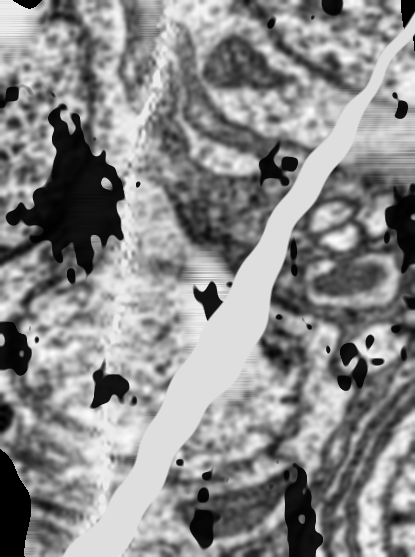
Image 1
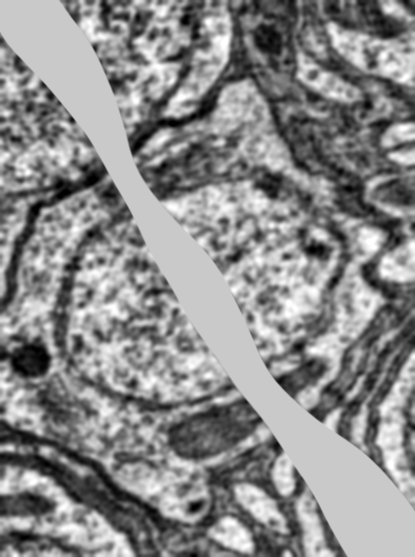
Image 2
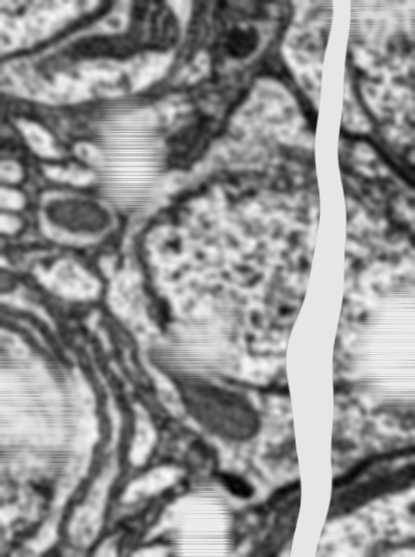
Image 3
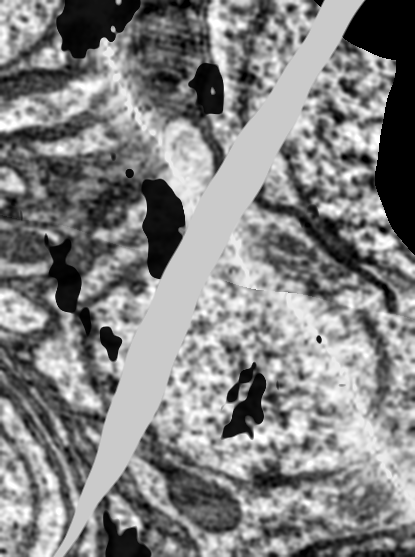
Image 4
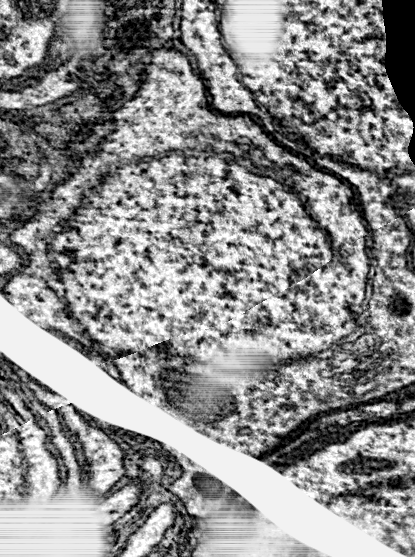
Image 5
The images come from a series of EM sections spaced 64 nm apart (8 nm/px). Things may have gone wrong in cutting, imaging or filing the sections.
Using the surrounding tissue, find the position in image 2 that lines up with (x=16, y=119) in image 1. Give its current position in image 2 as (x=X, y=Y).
(x=119, y=33)

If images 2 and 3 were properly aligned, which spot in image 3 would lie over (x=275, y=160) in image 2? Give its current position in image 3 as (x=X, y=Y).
(x=233, y=168)

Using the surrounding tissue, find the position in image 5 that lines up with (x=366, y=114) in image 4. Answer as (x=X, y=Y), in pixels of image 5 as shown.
(x=308, y=13)

